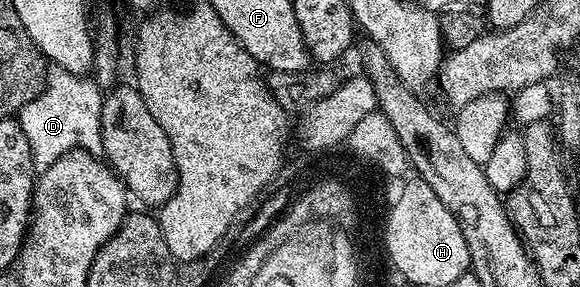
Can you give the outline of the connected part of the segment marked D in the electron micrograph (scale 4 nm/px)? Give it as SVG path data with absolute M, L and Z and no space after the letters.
M57 66L49 70L44 92L18 113L20 128L26 133L26 141L30 141L32 160L37 168L54 165L54 161L68 151L103 152L100 118L104 96L105 92L100 91L92 77L75 75Z

